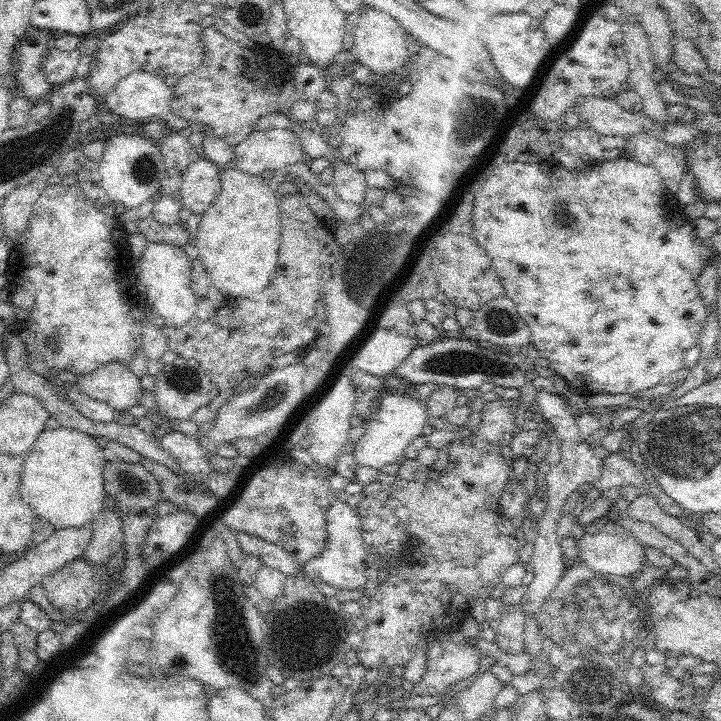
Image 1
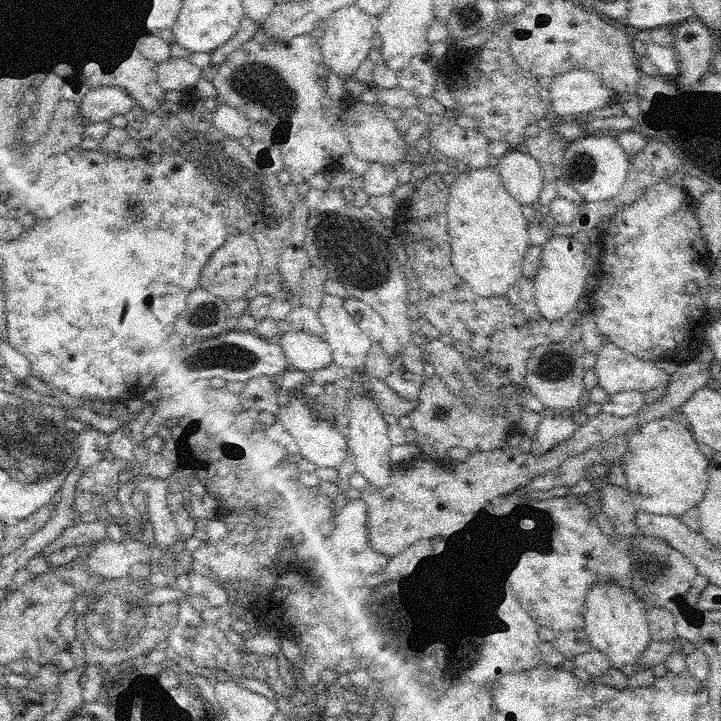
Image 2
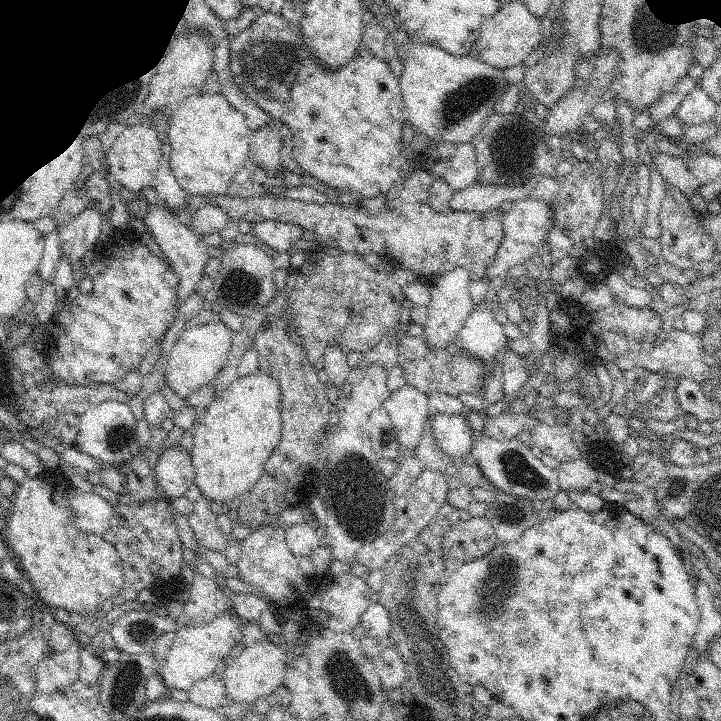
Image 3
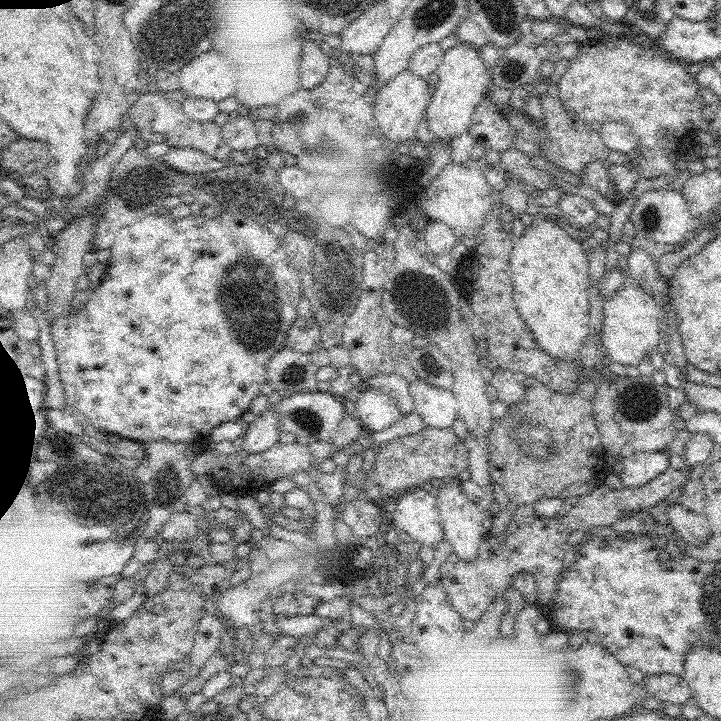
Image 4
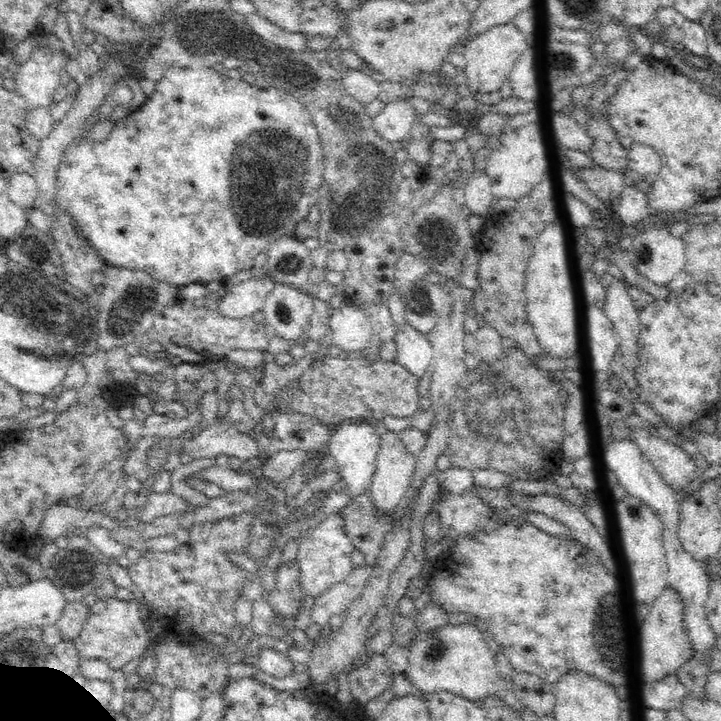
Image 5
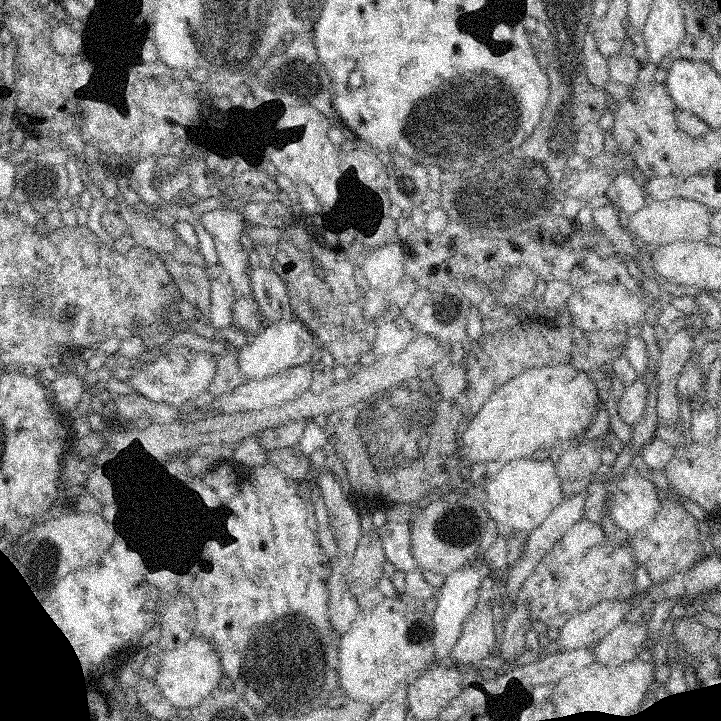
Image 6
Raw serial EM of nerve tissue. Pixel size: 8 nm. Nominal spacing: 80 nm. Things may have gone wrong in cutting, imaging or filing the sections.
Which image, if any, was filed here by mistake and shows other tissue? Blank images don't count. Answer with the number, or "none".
none

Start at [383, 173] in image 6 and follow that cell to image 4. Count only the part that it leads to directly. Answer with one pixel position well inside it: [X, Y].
[260, 435]

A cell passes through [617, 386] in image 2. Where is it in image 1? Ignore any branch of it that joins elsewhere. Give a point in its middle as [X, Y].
[116, 384]

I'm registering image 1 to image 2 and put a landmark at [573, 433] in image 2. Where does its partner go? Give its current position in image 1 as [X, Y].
[159, 445]

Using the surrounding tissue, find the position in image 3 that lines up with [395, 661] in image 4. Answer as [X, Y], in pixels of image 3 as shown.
[587, 220]

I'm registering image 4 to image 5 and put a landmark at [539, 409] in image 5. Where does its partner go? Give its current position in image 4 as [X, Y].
[572, 425]

